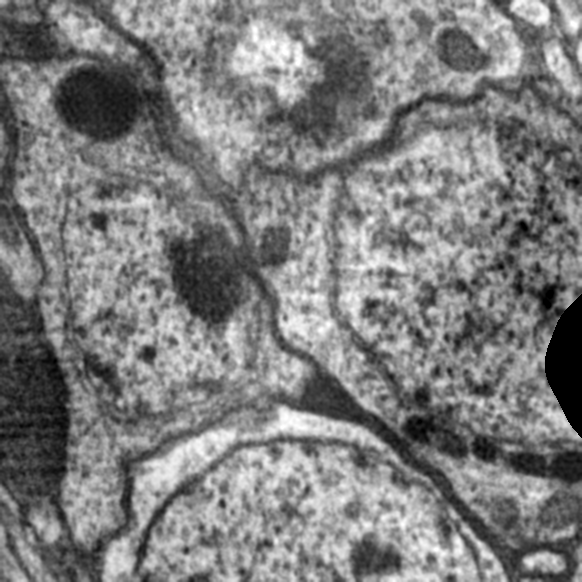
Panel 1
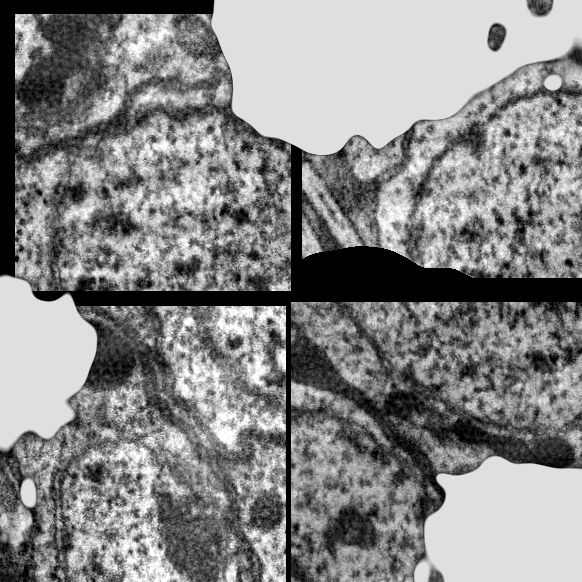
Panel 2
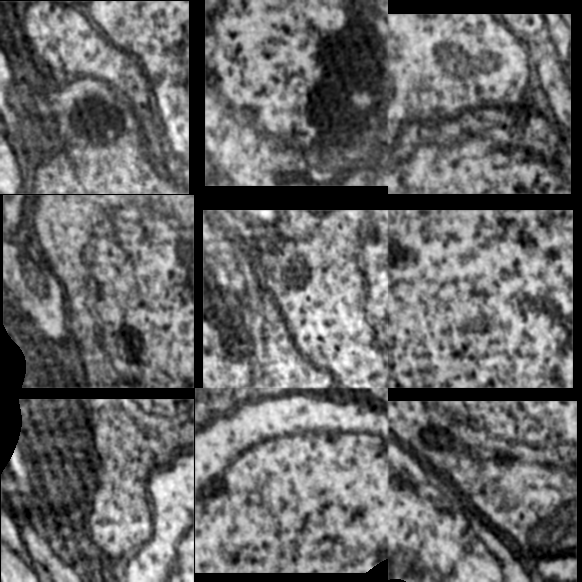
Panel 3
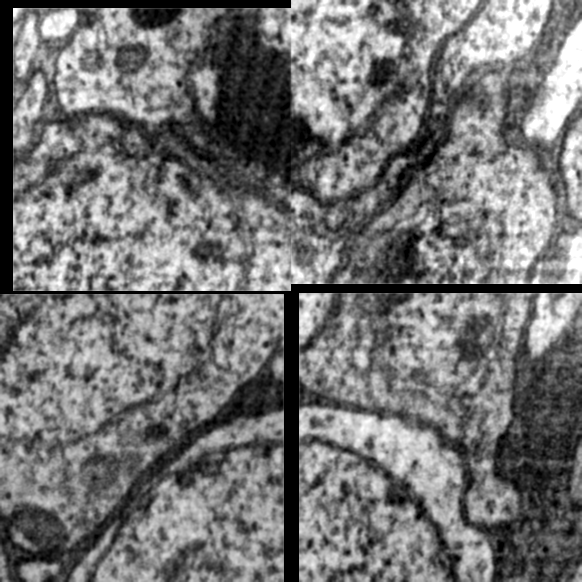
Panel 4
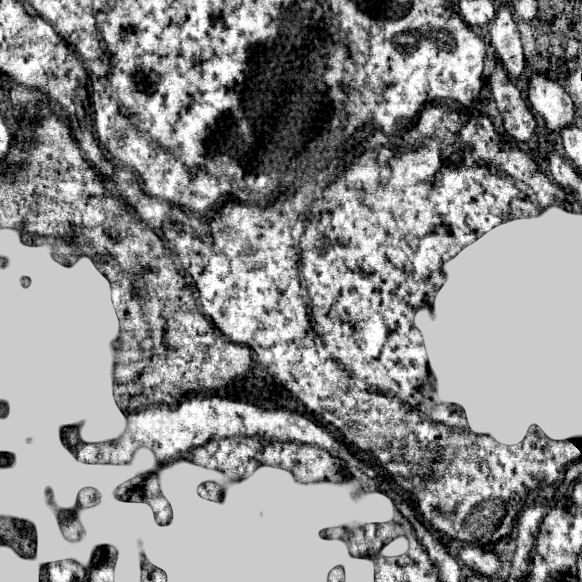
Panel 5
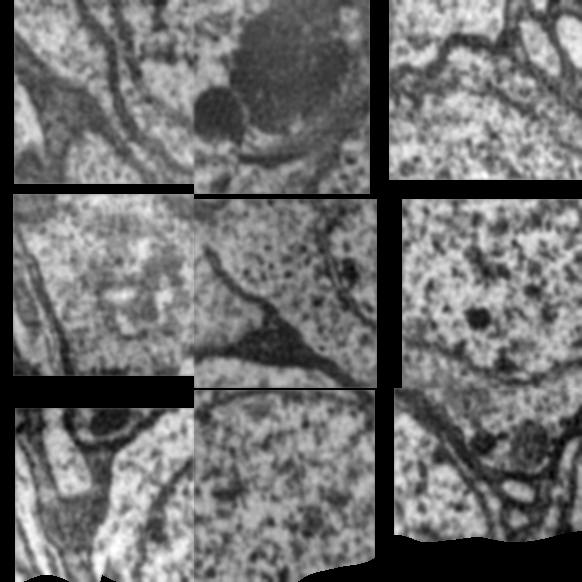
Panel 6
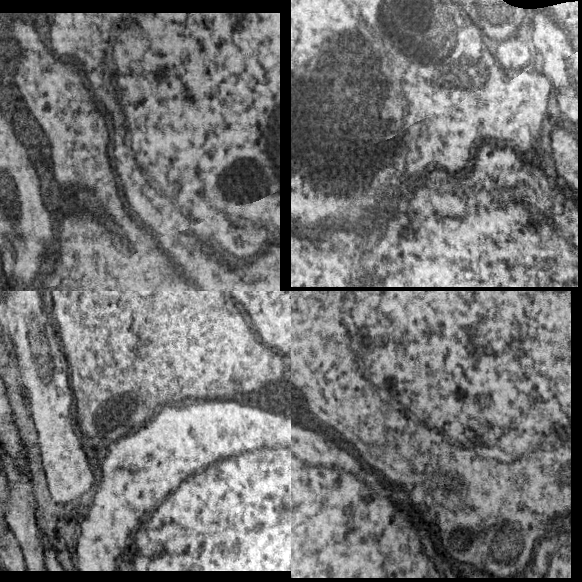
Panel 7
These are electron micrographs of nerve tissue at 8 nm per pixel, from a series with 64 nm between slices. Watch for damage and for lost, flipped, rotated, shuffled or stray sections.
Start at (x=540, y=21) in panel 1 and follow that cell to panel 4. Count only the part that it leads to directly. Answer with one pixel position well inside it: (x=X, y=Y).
(x=59, y=23)

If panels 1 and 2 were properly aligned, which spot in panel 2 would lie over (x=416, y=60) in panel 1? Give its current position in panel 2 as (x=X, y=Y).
(x=148, y=40)

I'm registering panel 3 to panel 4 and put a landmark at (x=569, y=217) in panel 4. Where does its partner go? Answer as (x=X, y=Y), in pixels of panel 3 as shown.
(x=24, y=241)

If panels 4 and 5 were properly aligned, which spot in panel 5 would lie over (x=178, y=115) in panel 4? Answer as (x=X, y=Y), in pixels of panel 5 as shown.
(x=358, y=103)

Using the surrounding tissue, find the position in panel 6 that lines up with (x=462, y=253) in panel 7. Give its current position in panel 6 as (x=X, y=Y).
(x=445, y=159)

